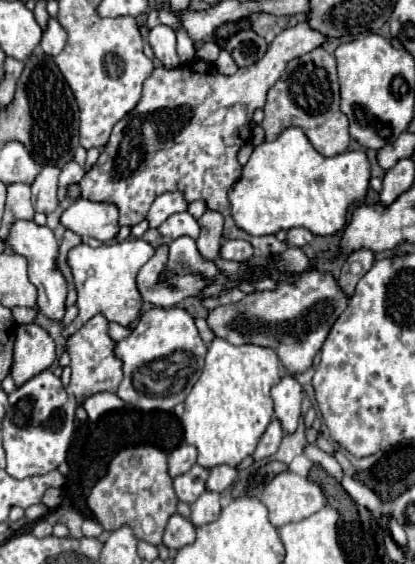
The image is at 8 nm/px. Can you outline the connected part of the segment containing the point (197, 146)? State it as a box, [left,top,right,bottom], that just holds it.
[80,20,326,226]

